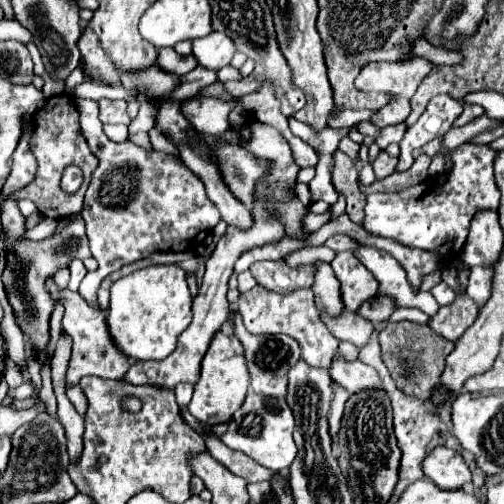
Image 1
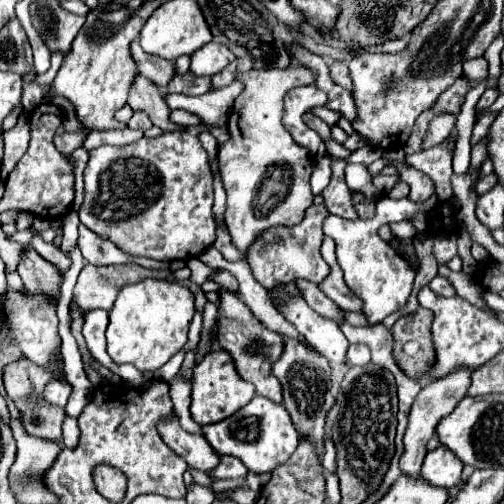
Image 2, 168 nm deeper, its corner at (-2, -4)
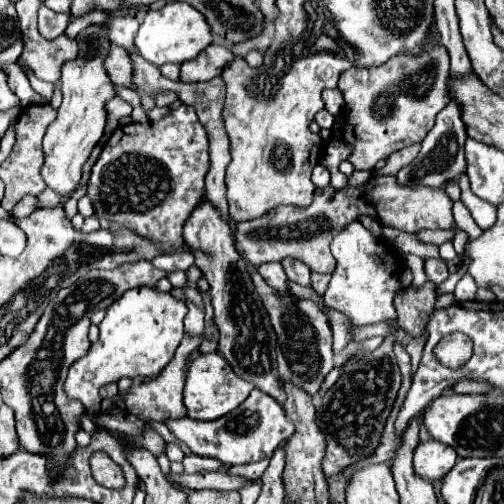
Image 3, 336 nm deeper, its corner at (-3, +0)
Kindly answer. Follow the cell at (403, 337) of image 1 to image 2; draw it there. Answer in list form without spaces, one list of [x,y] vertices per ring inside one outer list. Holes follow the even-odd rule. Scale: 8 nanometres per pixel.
[[[419,308],[411,316],[399,318],[393,328],[393,358],[405,376],[419,380],[435,362],[435,346],[431,340],[433,314]]]

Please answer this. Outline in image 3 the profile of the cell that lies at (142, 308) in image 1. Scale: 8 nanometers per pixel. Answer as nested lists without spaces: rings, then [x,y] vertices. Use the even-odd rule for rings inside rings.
[[[132,288],[128,292],[124,292],[124,296],[120,296],[106,312],[106,318],[100,322],[100,338],[90,346],[88,354],[82,356],[80,360],[76,360],[76,364],[72,364],[68,378],[64,382],[64,390],[70,398],[78,398],[82,400],[82,404],[86,406],[86,412],[100,412],[100,396],[98,390],[106,384],[118,382],[120,378],[148,378],[148,376],[158,376],[164,366],[172,360],[176,348],[182,342],[184,336],[184,320],[186,316],[186,306],[184,302],[176,300],[170,292],[156,292],[154,288]]]

